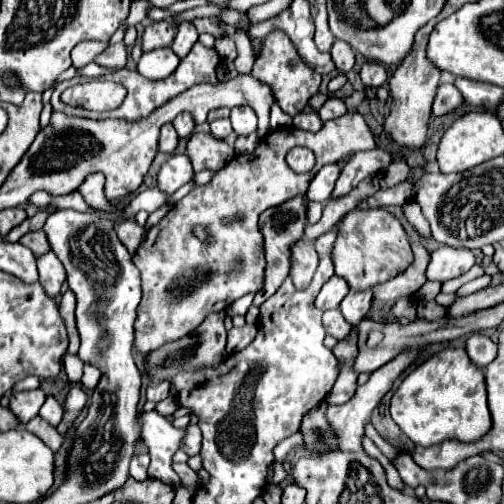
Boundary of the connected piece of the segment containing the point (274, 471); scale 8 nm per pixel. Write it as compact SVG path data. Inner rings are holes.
M274 463L274 465L270 467L270 473L268 473L268 483L282 485L282 483L286 483L286 479L288 479L288 473L286 473L284 465L282 465L282 463Z

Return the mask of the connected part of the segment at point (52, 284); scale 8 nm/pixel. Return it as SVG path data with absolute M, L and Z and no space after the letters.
M50 251L46 255L40 255L36 259L38 265L38 275L40 275L40 283L44 285L46 293L50 297L56 297L62 289L62 283L66 281L66 271L64 265L58 261L58 257Z

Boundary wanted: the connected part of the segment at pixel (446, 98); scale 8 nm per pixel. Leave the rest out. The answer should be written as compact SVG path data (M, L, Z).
M440 85L432 111L434 111L434 115L444 115L444 113L458 109L462 103L464 103L464 97L454 85Z

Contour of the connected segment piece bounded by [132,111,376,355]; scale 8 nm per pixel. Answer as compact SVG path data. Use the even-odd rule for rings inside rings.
M350 111L338 119L326 121L318 133L302 131L296 127L272 131L260 141L260 145L256 147L254 153L236 155L224 169L216 171L216 175L210 179L210 183L206 183L202 187L194 187L184 199L174 203L172 209L168 211L168 215L148 231L140 249L132 257L134 265L138 267L138 271L142 275L142 301L138 305L140 315L136 319L134 349L138 353L146 355L168 341L174 341L174 339L180 339L180 337L192 333L210 313L220 313L228 305L232 305L236 299L244 297L246 293L254 293L254 247L264 247L262 233L258 231L258 215L270 207L282 205L286 199L304 195L312 181L312 175L316 175L322 165L338 163L340 159L350 157L356 151L368 151L368 149L376 149L374 135L368 129L364 117L360 113L350 113ZM296 145L302 145L302 147L308 147L310 151L314 151L316 165L312 171L296 173L288 167L286 153ZM234 213L242 213L244 221L234 223L234 225L224 225L222 219L232 217ZM196 225L206 227L210 241L200 241L196 235L192 235L192 229ZM192 271L200 271L200 273L208 271L208 277L202 283L192 283Z

